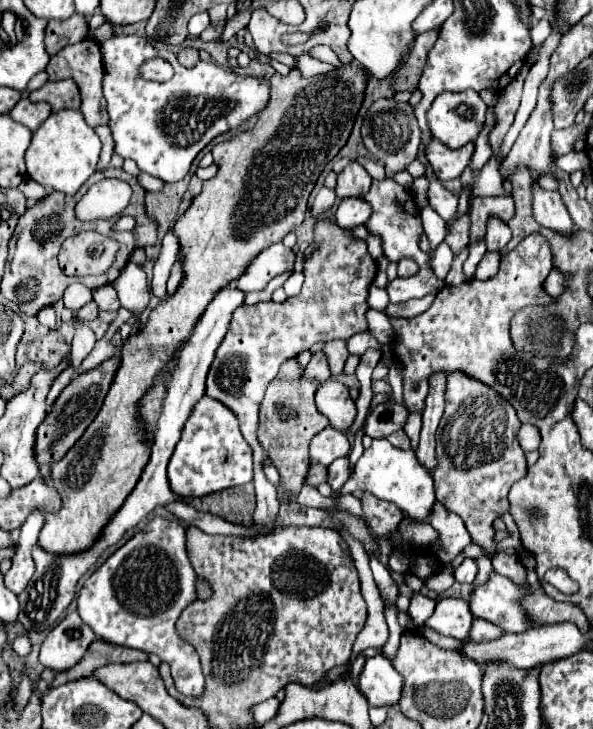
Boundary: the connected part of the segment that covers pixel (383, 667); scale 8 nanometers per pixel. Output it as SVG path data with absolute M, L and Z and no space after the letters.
M377 654L367 658L359 688L367 696L369 706L393 706L401 700L403 676L393 668L391 660Z

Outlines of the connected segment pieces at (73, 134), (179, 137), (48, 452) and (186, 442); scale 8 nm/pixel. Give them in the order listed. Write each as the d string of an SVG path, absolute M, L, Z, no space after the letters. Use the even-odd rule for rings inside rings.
M79 110L53 112L33 134L31 144L25 152L27 174L31 180L45 188L53 188L65 194L75 194L81 184L97 170L101 142L95 130L83 120Z
M113 36L105 42L101 42L101 56L105 66L103 76L103 94L107 100L109 110L109 128L115 140L115 152L123 158L131 158L137 162L141 172L147 172L151 176L161 178L163 182L177 182L181 180L199 150L203 150L215 136L237 128L241 122L245 122L249 116L265 108L269 100L269 86L263 78L255 76L241 76L229 70L223 70L215 62L197 62L193 68L185 68L177 62L177 56L169 50L157 50L151 42L139 36ZM149 58L165 58L171 62L175 76L169 82L151 82L145 80L139 72L141 64Z
M113 356L113 358L105 360L103 364L99 364L97 368L73 378L71 384L61 392L61 396L51 406L51 412L43 420L43 424L37 428L37 442L35 442L37 464L51 464L55 460L61 460L65 456L65 452L83 436L83 432L87 430L87 426L95 420L95 416L99 412L99 408L109 392L109 386L115 380L119 364L121 364L121 358Z
M203 396L195 404L169 460L169 484L179 496L205 496L253 480L253 452L239 432L237 416L219 400Z

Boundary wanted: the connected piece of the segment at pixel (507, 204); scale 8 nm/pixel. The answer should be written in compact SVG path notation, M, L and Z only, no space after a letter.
M489 196L473 198L469 202L469 240L479 242L485 236L485 224L489 218L499 218L503 222L508 222L515 214L515 204L511 196Z

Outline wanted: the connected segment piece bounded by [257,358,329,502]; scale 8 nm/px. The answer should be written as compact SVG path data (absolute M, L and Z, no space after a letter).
M287 360L279 374L269 382L265 398L259 408L259 444L267 452L267 458L275 464L279 470L281 482L277 484L277 500L285 502L285 498L295 498L303 484L305 474L309 466L309 440L319 434L329 420L317 410L315 406L315 392L319 388L317 380L303 380L305 368L299 366L299 362Z

